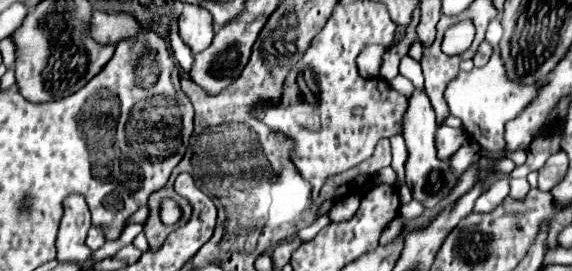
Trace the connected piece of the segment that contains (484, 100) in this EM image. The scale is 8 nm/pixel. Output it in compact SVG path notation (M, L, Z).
M494 19L488 25L486 31L486 41L494 47L494 55L488 61L486 67L476 67L470 73L460 73L446 89L446 103L450 107L450 113L458 119L462 119L464 123L464 131L468 133L470 139L476 139L484 151L490 151L492 155L502 153L504 149L504 125L506 121L514 119L516 115L520 115L520 111L536 97L536 91L540 89L540 83L534 83L532 87L516 87L516 83L512 83L506 75L504 75L504 63L500 59L500 55L496 55L496 47L502 35L502 27L500 21Z

